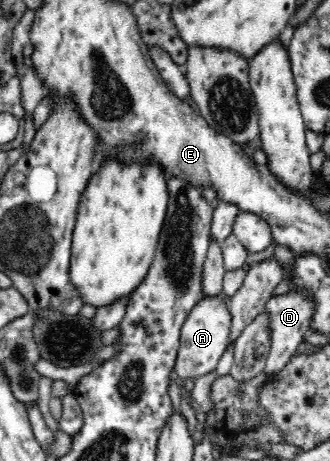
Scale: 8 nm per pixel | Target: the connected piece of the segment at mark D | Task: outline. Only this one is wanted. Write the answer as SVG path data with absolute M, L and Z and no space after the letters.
M289 290L284 295L274 295L265 305L269 317L270 353L266 358L264 373L271 375L279 371L293 356L297 346L303 341L303 334L310 328L310 322L314 313L314 300L304 290Z

